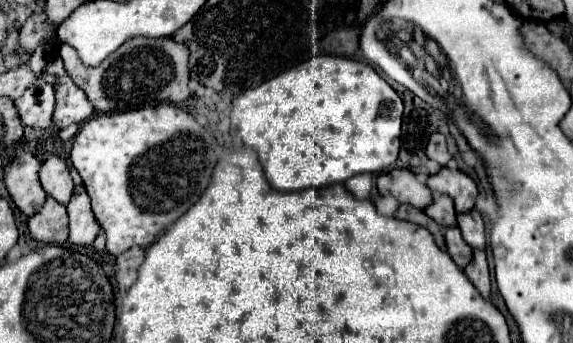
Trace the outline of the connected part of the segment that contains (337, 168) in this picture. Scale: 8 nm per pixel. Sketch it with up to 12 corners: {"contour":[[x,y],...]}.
{"contour":[[312,57],[234,97],[230,133],[278,191],[398,159],[402,99]]}

